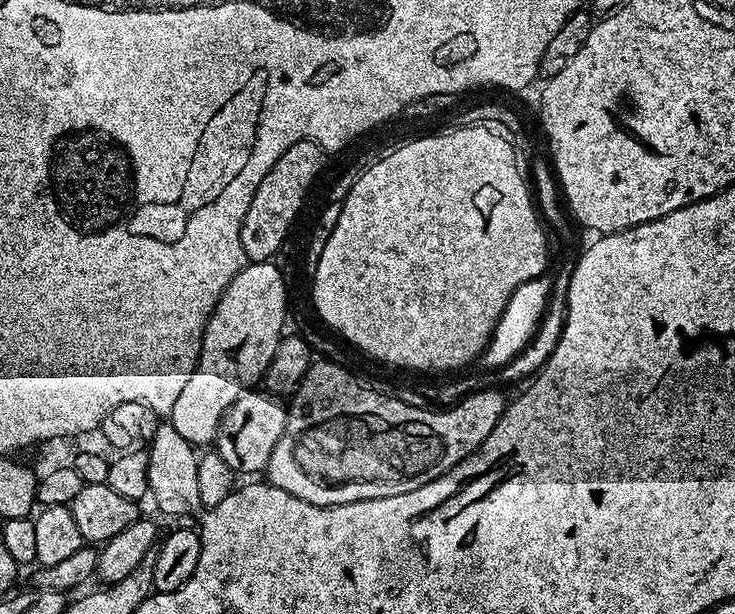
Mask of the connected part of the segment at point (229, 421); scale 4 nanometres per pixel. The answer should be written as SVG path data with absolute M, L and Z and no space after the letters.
M249 390L235 397L228 404L224 416L219 417L220 428L216 432L214 449L220 455L225 469L233 473L263 473L270 462L270 454L274 454L274 446L278 446L278 438L288 431L288 408L279 399L260 390Z

